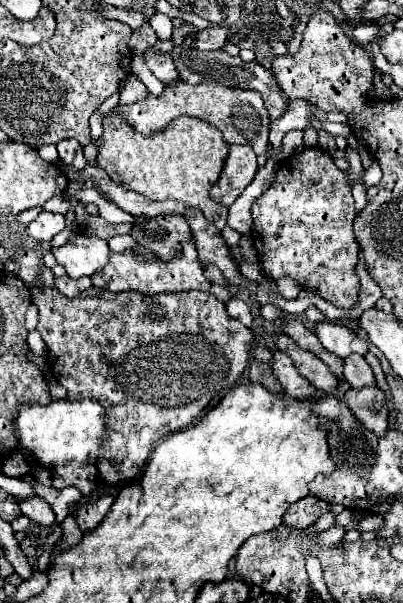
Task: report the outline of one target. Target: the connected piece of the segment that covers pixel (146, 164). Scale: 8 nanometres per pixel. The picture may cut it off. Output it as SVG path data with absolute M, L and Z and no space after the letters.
M108 115L104 117L102 127L102 145L98 147L96 161L114 183L142 193L152 201L184 201L188 207L200 209L208 221L216 223L218 229L226 227L228 207L212 201L210 189L222 173L228 157L228 145L224 145L220 131L212 123L182 116L179 124L169 125L164 133L152 133L146 137L136 133L122 117Z

